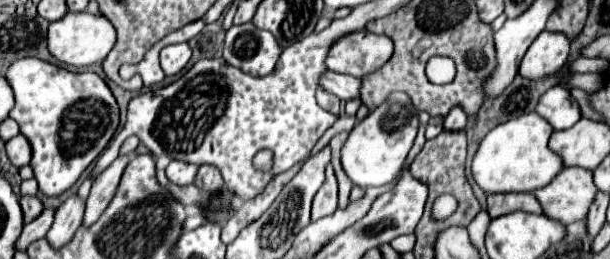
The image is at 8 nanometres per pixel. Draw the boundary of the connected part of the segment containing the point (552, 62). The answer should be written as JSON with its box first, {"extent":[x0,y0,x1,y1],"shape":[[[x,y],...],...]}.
{"extent":[519,31,569,79],"shape":[[[543,31],[525,53],[519,73],[527,79],[551,75],[563,67],[569,55],[569,39],[563,33]]]}

